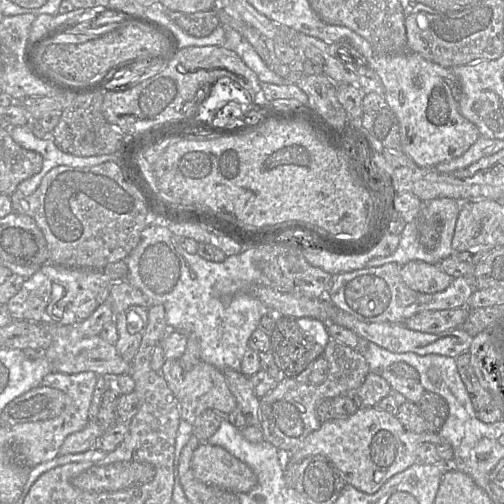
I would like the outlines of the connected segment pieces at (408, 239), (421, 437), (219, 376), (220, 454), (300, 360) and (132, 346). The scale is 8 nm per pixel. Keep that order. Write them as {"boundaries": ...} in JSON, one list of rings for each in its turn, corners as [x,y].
{"boundaries":[[[[416,222],[407,223],[399,236],[398,247],[391,255],[371,259],[366,264],[366,268],[378,267],[387,263],[396,263],[402,266],[413,260],[420,260],[435,265],[439,264],[436,263],[434,250],[426,250],[419,242]]],[[[362,407],[345,418],[334,418],[322,423],[320,428],[309,434],[293,451],[287,452],[288,462],[299,462],[306,457],[322,455],[330,459],[339,470],[347,484],[366,494],[377,492],[392,476],[400,473],[417,462],[416,450],[422,443],[445,443],[439,433],[424,431],[414,433],[407,430],[395,415],[375,407]]],[[[167,359],[160,373],[178,401],[180,419],[185,420],[191,425],[205,410],[217,410],[230,414],[238,407],[222,371],[204,361],[200,361],[190,371],[185,372],[179,360]]],[[[202,442],[193,452],[191,468],[194,476],[204,484],[234,493],[249,492],[257,484],[257,476],[245,463],[220,446]]],[[[279,316],[271,335],[271,349],[275,362],[281,370],[281,376],[293,378],[302,373],[308,365],[316,362],[323,355],[330,339],[327,325],[311,318],[291,318]]],[[[132,306],[115,316],[118,339],[115,344],[121,358],[132,363],[140,346],[148,319],[148,309]]]]}

